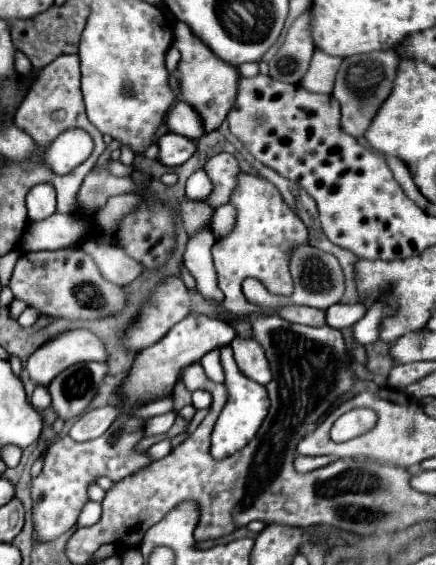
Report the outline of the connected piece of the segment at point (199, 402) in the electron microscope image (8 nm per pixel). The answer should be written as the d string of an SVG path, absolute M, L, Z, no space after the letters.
M194 391L192 393L192 405L196 409L210 409L212 405L212 395L208 391Z

